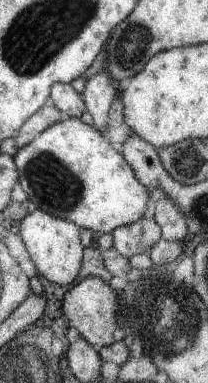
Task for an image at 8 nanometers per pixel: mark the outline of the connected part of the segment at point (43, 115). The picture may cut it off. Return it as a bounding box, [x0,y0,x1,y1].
[16,103,68,149]

